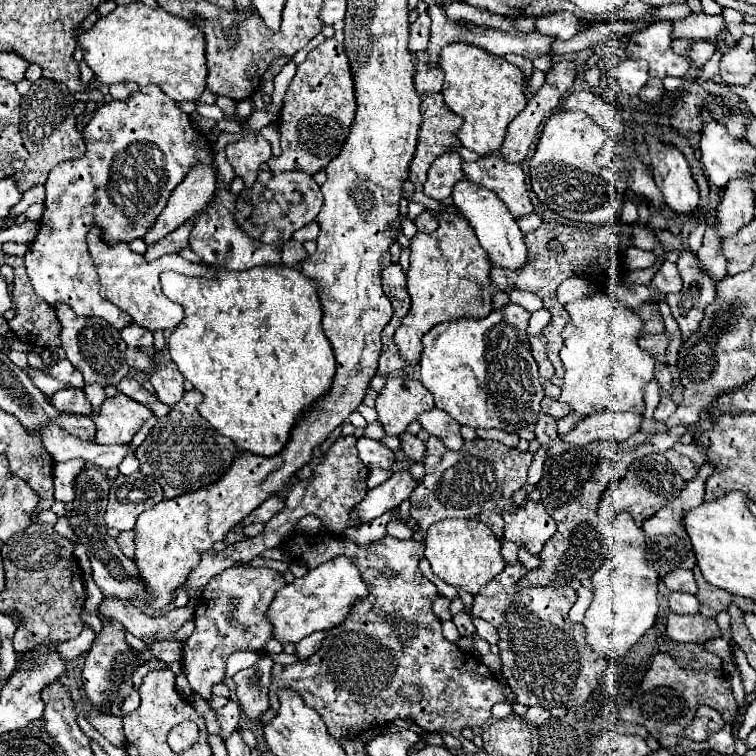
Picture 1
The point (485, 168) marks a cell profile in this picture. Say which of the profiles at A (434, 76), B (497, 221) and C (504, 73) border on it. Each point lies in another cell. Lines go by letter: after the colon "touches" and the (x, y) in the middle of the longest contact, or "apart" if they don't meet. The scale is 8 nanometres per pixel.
A: apart
B: touches (495, 195)
C: touches (489, 153)

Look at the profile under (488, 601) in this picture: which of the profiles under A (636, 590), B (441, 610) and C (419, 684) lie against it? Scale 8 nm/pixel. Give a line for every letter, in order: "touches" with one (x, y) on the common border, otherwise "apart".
A: touches (591, 647)
B: apart
C: touches (512, 692)

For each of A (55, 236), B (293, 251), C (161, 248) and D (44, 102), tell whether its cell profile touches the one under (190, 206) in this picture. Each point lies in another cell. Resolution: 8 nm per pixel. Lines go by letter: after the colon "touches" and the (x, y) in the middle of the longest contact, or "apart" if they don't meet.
A: touches (174, 189)
B: apart
C: touches (171, 232)
D: apart

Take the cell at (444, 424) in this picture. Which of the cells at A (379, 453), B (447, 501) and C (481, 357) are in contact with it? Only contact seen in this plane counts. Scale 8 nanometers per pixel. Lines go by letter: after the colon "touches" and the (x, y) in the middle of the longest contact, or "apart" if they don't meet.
A: apart
B: touches (445, 446)
C: touches (449, 415)

